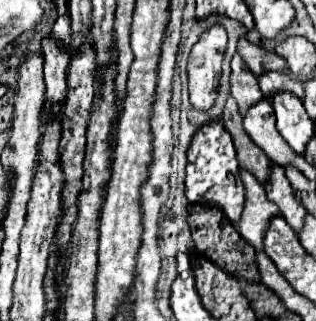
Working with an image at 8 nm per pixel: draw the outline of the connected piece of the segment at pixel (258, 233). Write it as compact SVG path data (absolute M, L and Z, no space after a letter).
M240 171L244 189L246 189L246 203L244 213L238 223L238 233L258 251L264 251L264 235L268 231L270 219L276 217L280 211L266 199L264 187L250 175L248 171Z

